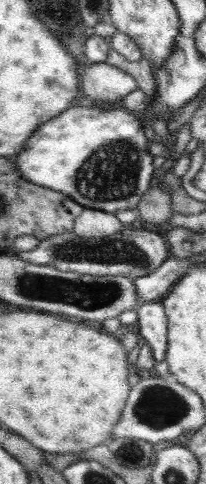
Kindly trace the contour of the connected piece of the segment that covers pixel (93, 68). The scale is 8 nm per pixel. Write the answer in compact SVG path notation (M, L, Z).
M108 62L86 64L79 78L80 93L84 94L84 96L88 96L92 104L95 102L102 102L102 104L114 106L114 104L118 104L120 100L123 100L127 94L134 92L134 90L138 88L137 82L134 80L133 76L130 76L126 71L116 66L112 66Z

